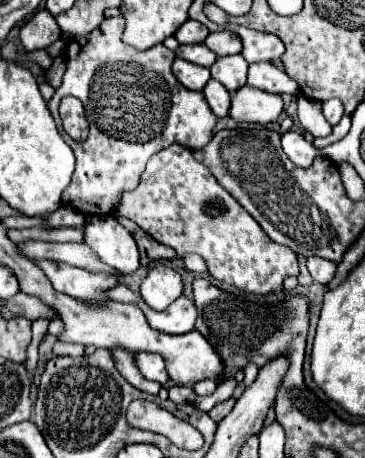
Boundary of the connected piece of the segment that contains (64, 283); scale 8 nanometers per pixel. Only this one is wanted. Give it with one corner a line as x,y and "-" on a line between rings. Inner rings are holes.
37,260
37,266
47,274
57,292
65,292
83,302
105,302
103,290
117,286
117,280
107,274
91,274
83,268
53,260

